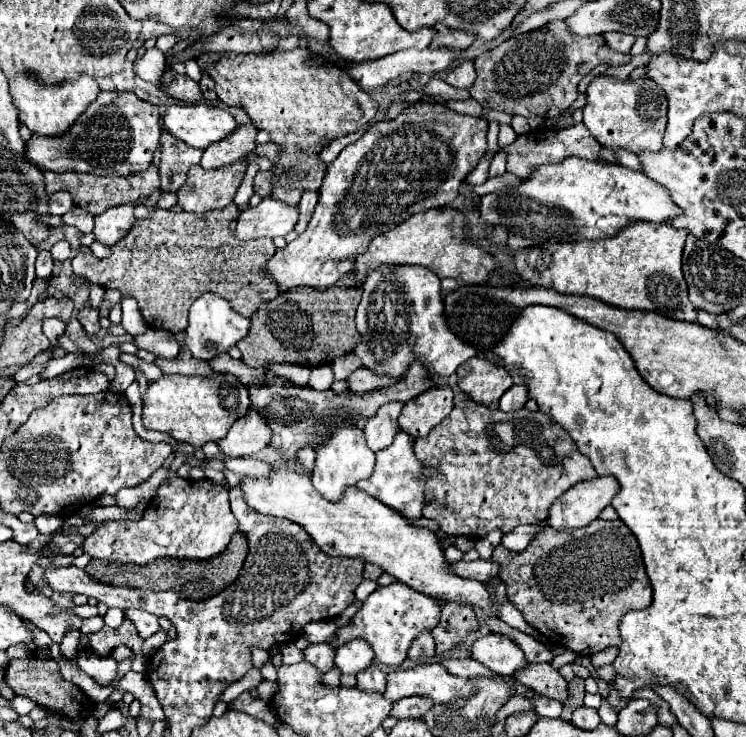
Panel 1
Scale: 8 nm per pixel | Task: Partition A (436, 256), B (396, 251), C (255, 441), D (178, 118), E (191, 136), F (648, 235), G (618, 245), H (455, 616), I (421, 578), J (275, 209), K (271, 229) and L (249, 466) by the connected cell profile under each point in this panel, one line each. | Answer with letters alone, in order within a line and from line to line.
A B
C
D E
F G
H
I
J K
L

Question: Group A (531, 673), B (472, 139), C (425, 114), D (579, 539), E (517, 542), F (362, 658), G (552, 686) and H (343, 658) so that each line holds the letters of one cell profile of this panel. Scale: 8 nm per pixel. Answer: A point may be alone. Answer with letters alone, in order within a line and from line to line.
A G
B C
D
E
F H

